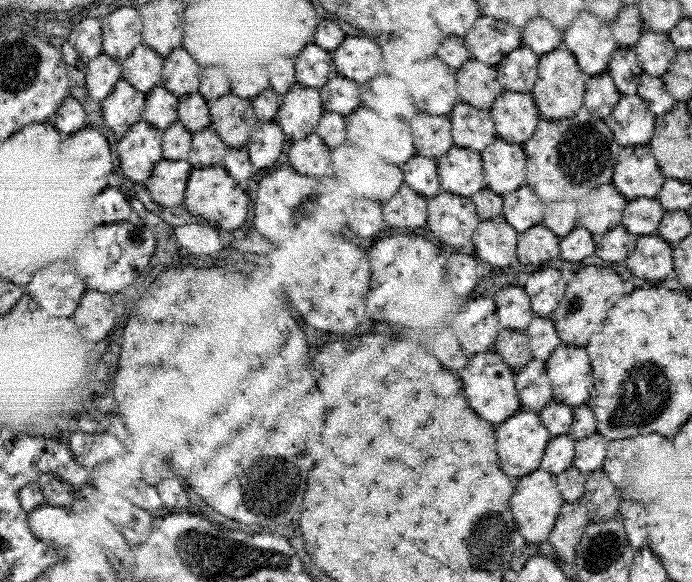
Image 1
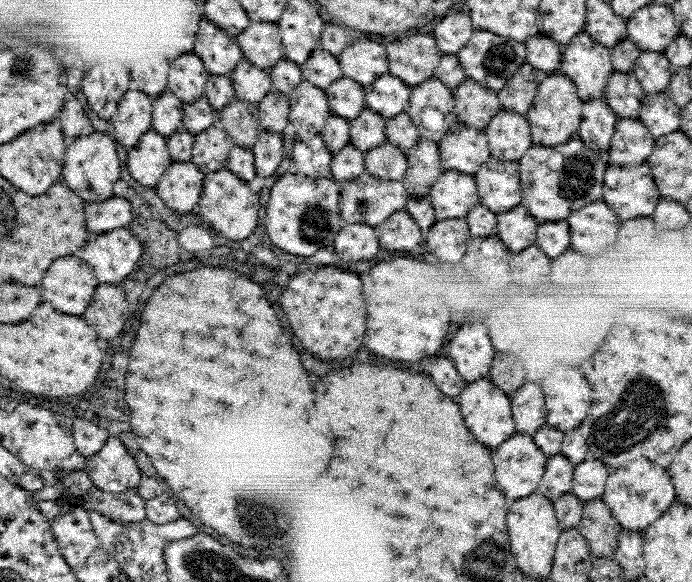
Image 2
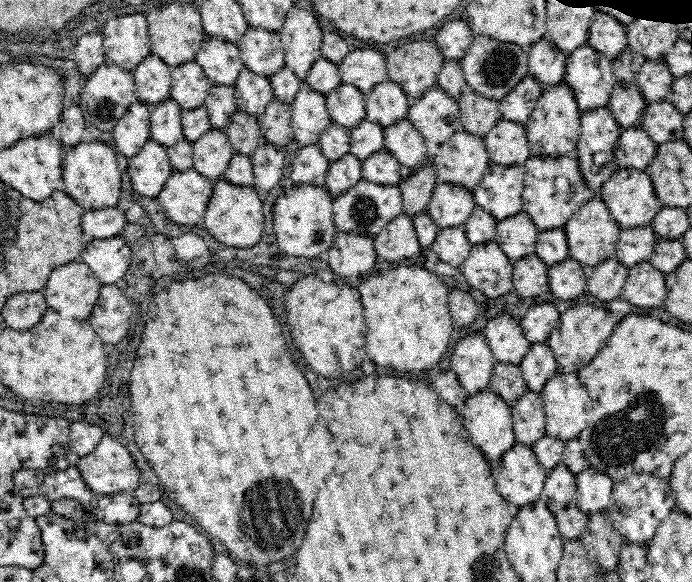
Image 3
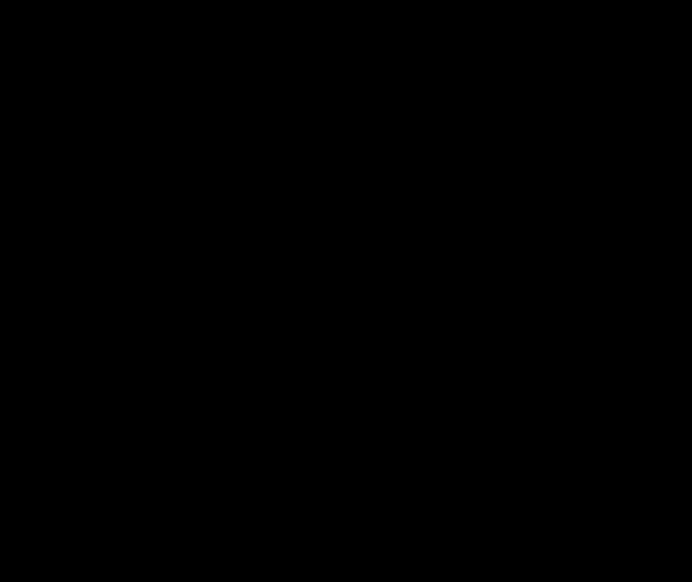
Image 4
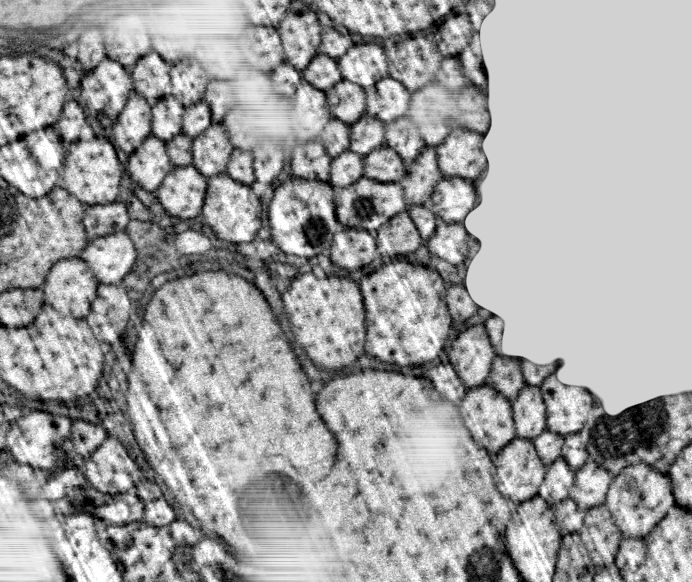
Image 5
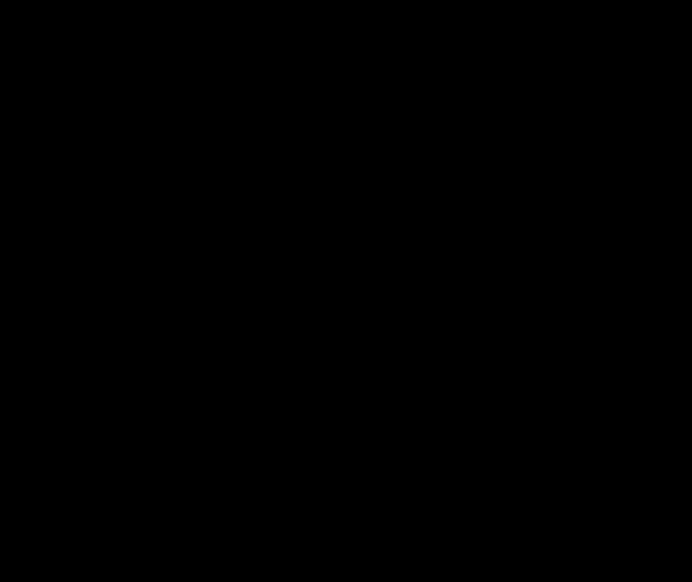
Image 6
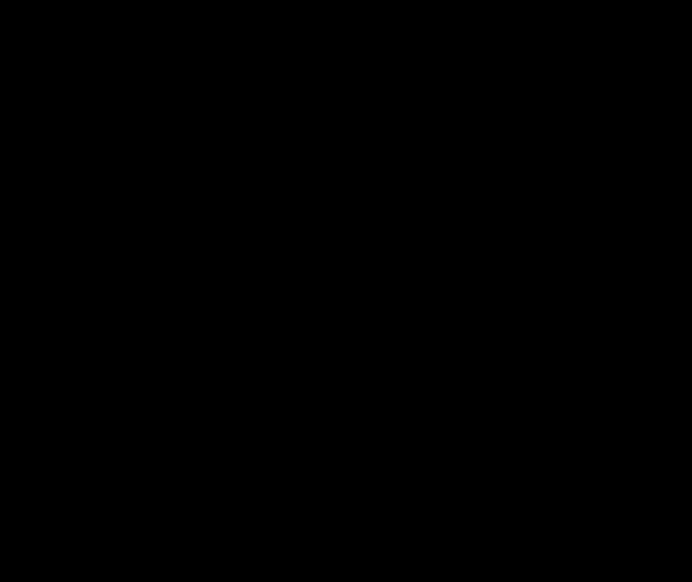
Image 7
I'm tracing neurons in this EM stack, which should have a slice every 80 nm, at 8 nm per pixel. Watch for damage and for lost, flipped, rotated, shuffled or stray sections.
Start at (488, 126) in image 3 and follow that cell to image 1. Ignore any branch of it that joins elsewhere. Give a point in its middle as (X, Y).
(478, 87)

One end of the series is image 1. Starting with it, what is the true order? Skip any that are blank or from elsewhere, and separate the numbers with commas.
1, 2, 5, 3

